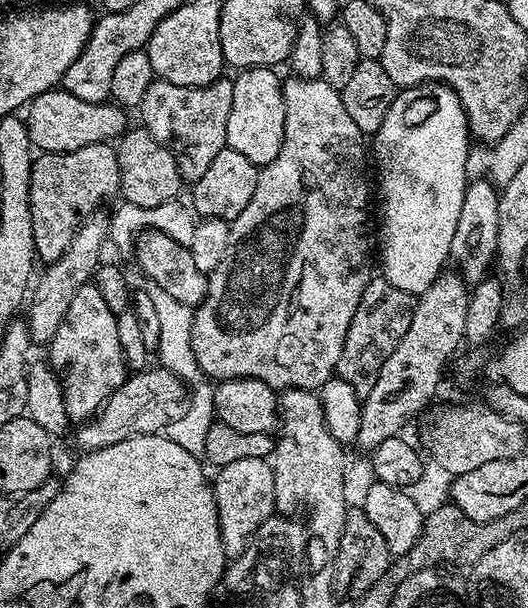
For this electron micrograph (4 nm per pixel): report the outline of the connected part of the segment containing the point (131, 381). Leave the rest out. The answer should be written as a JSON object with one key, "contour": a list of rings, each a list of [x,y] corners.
{"contour":[[[148,367],[142,371],[135,371],[128,376],[126,381],[113,391],[113,395],[98,413],[89,421],[84,421],[78,426],[75,441],[80,445],[80,450],[90,451],[104,449],[121,443],[137,435],[149,435],[166,430],[173,419],[181,419],[185,415],[189,404],[187,386],[181,378],[162,367]]]}

